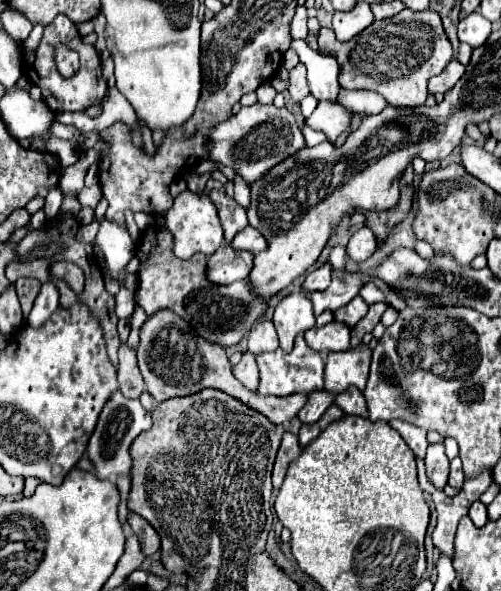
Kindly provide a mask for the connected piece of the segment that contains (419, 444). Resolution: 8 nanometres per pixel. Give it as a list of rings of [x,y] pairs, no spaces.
[[[398,419],[388,421],[388,425],[400,433],[400,437],[406,441],[406,445],[414,451],[414,455],[418,455],[418,457],[426,455],[428,441],[426,441],[426,431],[424,429],[414,427],[414,425],[406,423],[406,421],[398,421]]]

